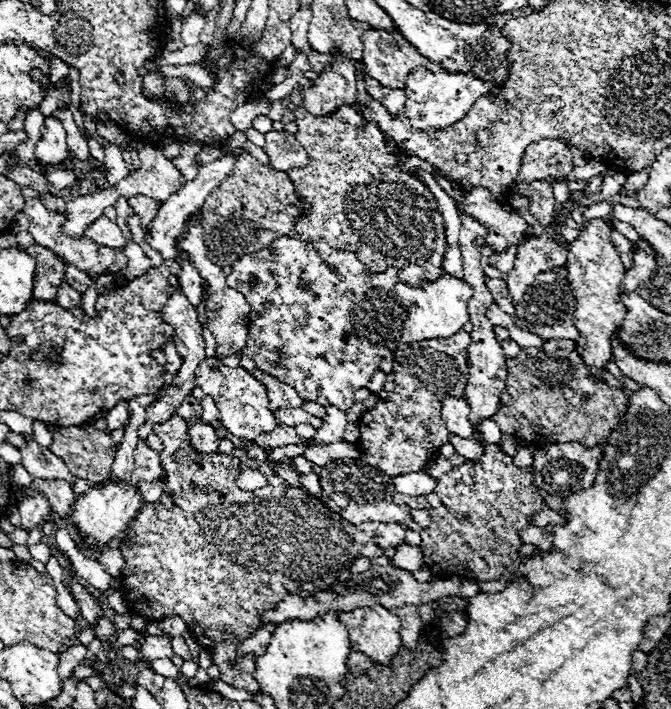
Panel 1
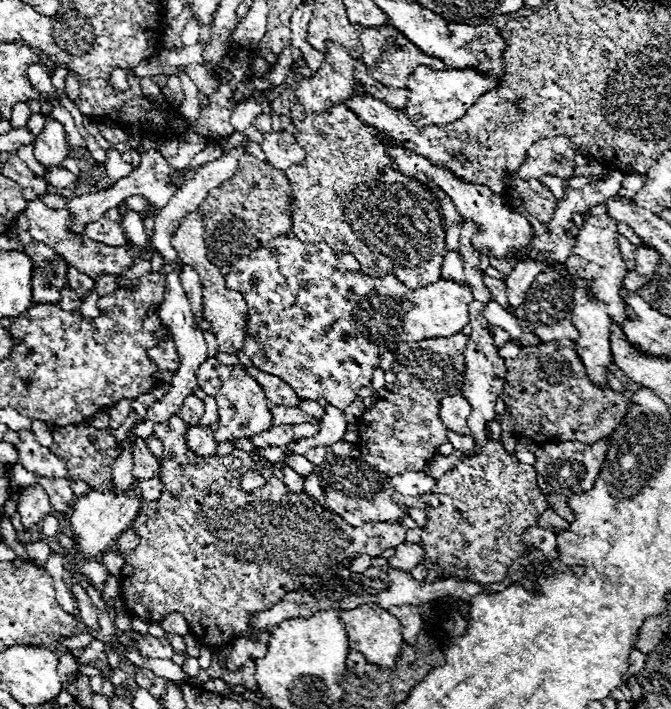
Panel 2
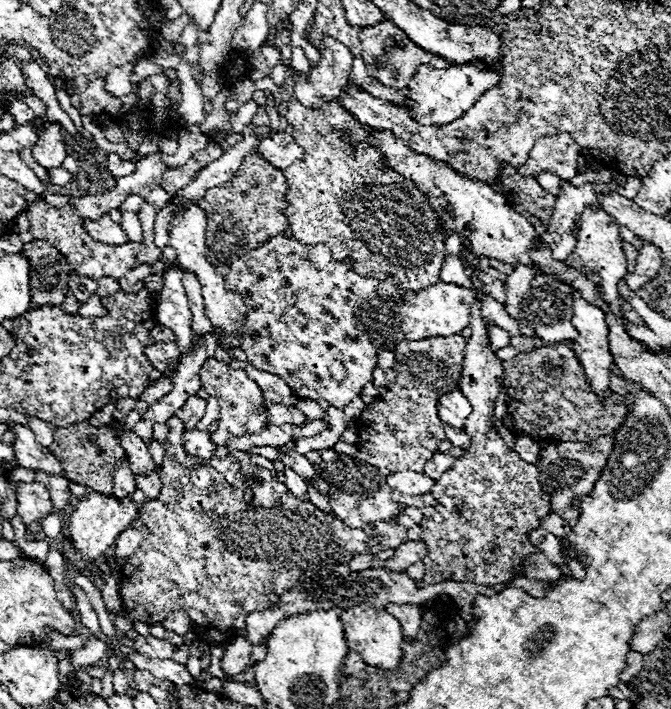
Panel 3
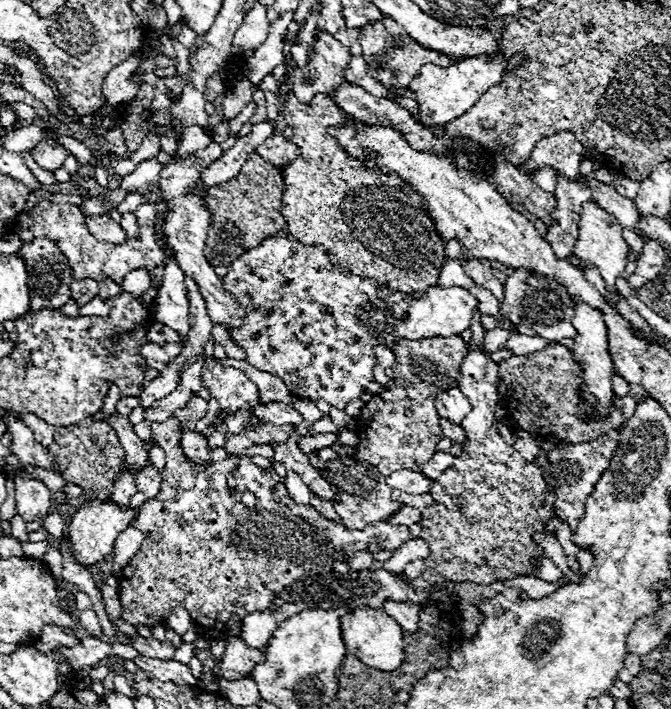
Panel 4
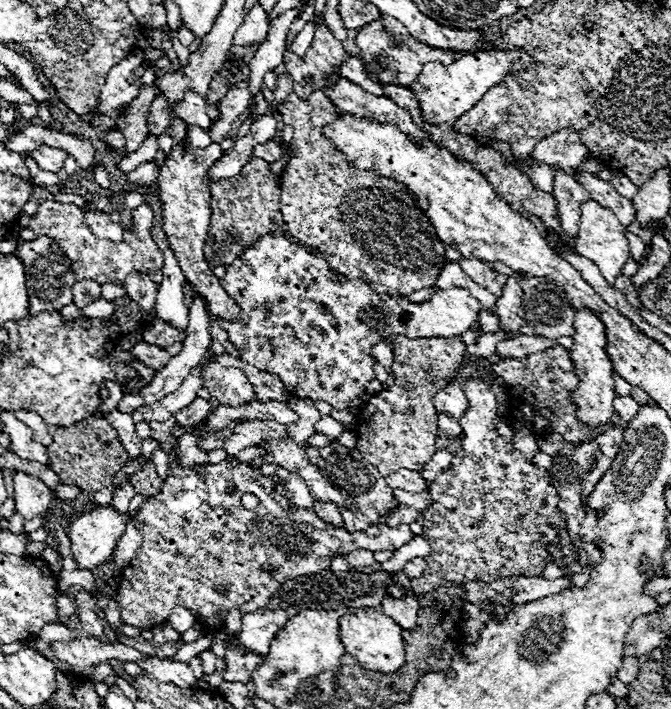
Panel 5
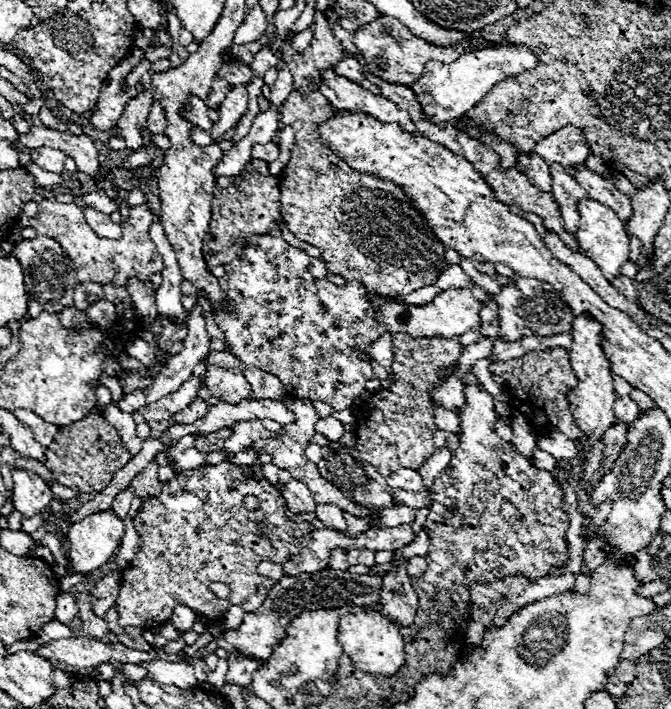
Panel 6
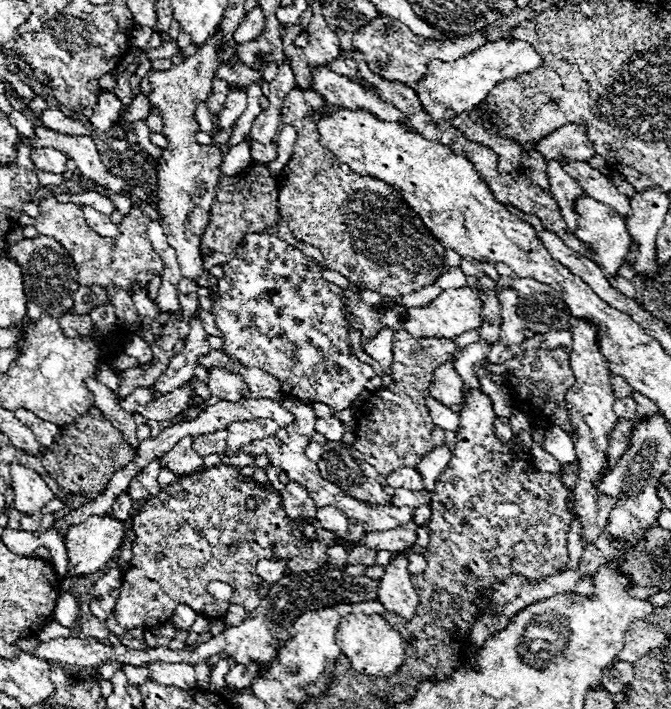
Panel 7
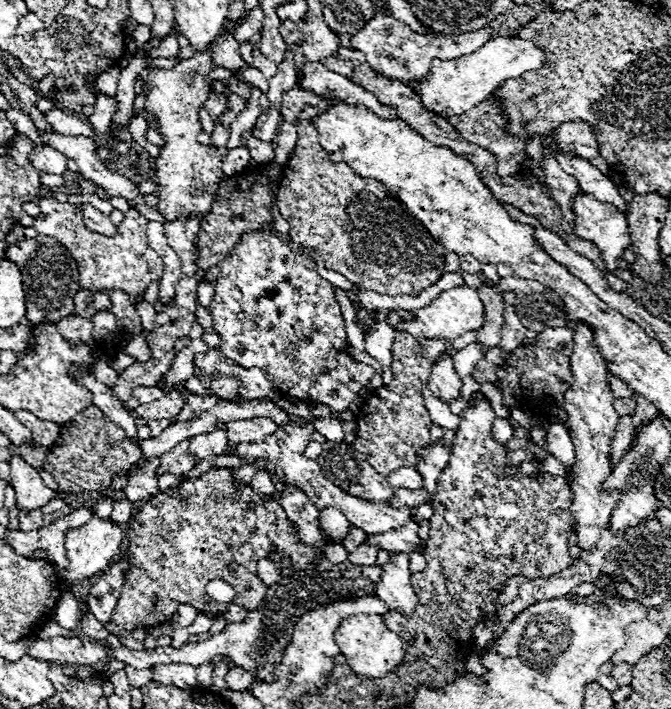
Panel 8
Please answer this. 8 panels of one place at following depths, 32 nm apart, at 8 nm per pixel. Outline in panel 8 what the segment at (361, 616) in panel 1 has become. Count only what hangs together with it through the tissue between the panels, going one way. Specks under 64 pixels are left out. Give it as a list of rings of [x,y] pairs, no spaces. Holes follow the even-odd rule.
[[[356,614],[344,618],[336,632],[336,644],[340,648],[340,654],[346,658],[350,670],[368,678],[384,678],[394,672],[394,668],[404,660],[402,638],[386,628],[380,614]]]

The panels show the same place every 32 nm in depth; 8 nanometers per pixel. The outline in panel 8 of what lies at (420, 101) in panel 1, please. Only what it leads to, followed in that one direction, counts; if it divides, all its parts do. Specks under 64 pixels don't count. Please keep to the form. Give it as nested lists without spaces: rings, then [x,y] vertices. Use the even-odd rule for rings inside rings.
[[[498,36],[494,40],[488,40],[484,46],[480,46],[470,54],[458,56],[454,60],[434,60],[430,76],[422,80],[418,94],[426,108],[430,108],[442,118],[450,118],[488,100],[492,92],[500,88],[506,80],[542,68],[544,62],[546,62],[546,52],[540,50],[534,42],[522,40],[518,36]]]

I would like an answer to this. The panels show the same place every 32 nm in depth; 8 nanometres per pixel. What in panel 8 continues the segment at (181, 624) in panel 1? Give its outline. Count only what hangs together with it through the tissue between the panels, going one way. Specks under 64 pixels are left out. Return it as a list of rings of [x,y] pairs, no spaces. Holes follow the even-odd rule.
[[[180,604],[172,616],[172,620],[176,620],[180,626],[190,626],[194,622],[194,618],[198,616],[198,610],[190,604]]]

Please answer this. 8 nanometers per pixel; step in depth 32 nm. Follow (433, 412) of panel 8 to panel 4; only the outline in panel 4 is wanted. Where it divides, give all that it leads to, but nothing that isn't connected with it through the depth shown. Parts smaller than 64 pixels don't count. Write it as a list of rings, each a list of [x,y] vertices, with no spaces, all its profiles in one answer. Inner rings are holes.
[[[440,418],[440,426],[442,426],[442,432],[450,438],[450,440],[454,440],[454,442],[464,442],[464,430],[460,428],[460,426],[456,426],[456,424],[452,424],[452,422],[448,422],[446,418]]]

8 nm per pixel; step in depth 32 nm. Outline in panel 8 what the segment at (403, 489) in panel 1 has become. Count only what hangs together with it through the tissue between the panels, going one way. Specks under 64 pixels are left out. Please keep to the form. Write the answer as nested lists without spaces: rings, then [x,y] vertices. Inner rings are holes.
[[[400,468],[400,470],[390,472],[386,478],[394,490],[396,488],[406,488],[406,490],[420,490],[422,488],[422,476],[416,468]]]

